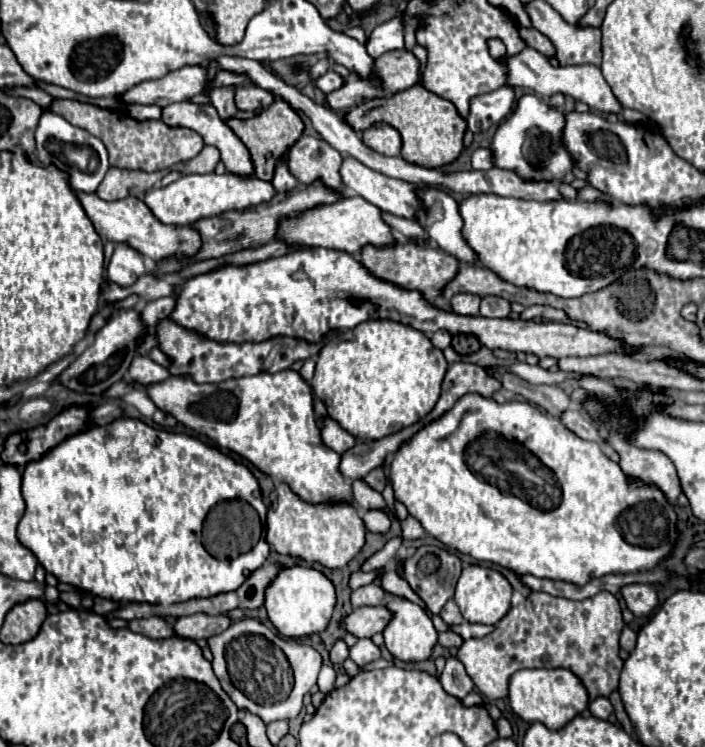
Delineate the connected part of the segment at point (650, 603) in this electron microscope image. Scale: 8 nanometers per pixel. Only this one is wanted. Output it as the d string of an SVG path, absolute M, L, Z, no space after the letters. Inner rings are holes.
M626 584L622 586L620 594L634 616L650 616L658 606L656 590L650 584Z

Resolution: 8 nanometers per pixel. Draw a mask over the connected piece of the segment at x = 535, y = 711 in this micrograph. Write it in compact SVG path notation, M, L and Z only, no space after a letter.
M534 668L534 670L518 670L510 678L510 706L512 710L526 722L542 722L550 730L560 730L582 714L590 704L590 694L586 686L582 686L582 680L566 668Z

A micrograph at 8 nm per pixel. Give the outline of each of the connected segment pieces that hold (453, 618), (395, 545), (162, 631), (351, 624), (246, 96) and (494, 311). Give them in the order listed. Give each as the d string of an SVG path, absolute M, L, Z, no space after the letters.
M448 600L448 602L446 602L446 606L442 608L440 616L442 616L442 620L444 620L446 624L450 624L450 626L454 626L454 624L462 624L462 620L464 620L454 600Z
M394 538L394 540L388 540L386 546L382 550L378 550L376 554L372 554L364 564L362 564L362 572L372 572L372 570L380 570L380 568L386 568L394 558L396 558L396 552L398 548L402 546L402 540L400 538Z
M158 616L130 620L128 628L138 632L138 634L144 634L148 638L172 638L172 636L176 636L174 628L170 624L166 624L164 618L158 618Z
M384 606L374 608L356 608L342 618L342 628L356 638L372 638L376 632L382 632L390 620L390 612Z
M240 86L236 90L234 100L236 100L236 108L238 110L250 110L250 112L254 112L258 108L268 106L274 100L274 96L272 96L272 92L262 90L258 86Z
M494 296L482 298L482 304L480 304L480 314L482 316L500 318L500 314L510 314L510 312L512 312L512 304L506 302L504 298L494 298Z

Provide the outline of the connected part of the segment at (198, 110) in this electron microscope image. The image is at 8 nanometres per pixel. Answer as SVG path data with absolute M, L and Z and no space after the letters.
M176 102L170 106L162 108L162 122L168 126L182 126L182 128L190 128L196 130L202 138L204 144L212 144L220 150L222 154L222 162L226 166L228 172L234 174L244 174L244 176L254 176L254 168L252 168L252 160L250 160L250 152L248 148L238 140L238 136L220 120L218 112L214 110L212 104L194 104L194 102Z

